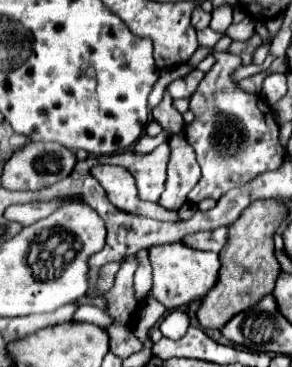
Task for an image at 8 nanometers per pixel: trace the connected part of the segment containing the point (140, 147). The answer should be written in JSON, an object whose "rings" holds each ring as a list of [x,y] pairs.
{"rings":[[[164,130],[154,138],[151,138],[150,136],[144,134],[134,145],[133,150],[137,154],[147,154],[148,152],[153,151],[157,146],[159,146],[163,142],[168,141],[169,138],[169,133]]]}

